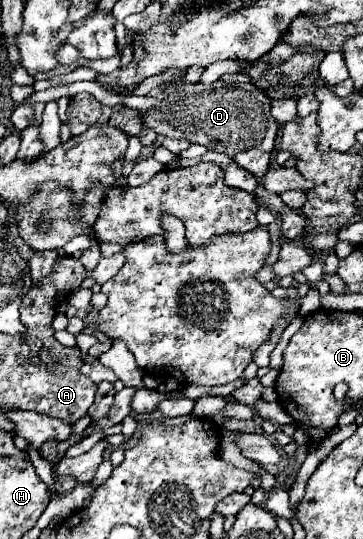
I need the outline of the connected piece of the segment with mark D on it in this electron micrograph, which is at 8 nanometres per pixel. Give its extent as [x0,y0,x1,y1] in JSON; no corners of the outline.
[144,82,278,178]

